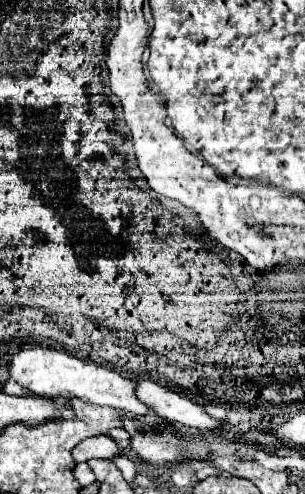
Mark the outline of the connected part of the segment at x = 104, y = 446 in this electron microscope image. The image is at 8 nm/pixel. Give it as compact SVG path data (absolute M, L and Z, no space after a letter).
M97 435L91 439L85 439L83 443L75 445L71 455L73 459L79 461L89 461L89 459L111 459L113 455L119 455L121 449L109 435Z

